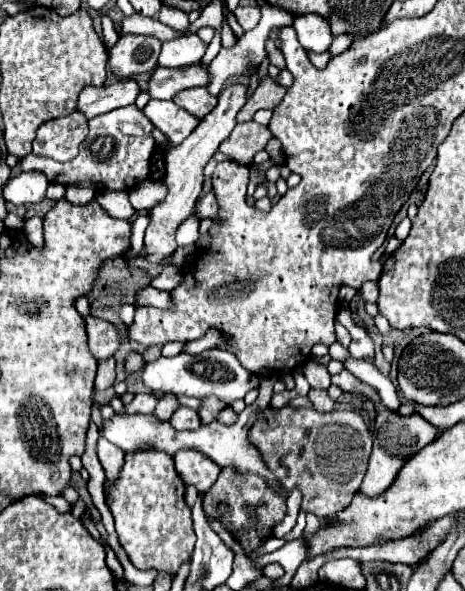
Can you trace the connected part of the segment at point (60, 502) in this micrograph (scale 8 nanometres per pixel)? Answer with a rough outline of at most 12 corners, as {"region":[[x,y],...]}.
{"region":[[37,496],[53,504],[59,512],[69,512],[71,504],[61,496]]}

